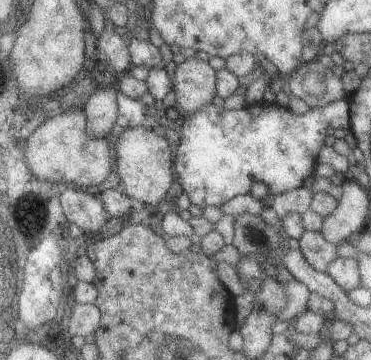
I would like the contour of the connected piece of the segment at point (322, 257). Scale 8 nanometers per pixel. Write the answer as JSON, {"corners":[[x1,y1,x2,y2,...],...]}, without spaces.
{"corners":[[305,230,297,243,297,251,316,272,325,272,326,267,338,257,336,246,327,243,319,231]]}

